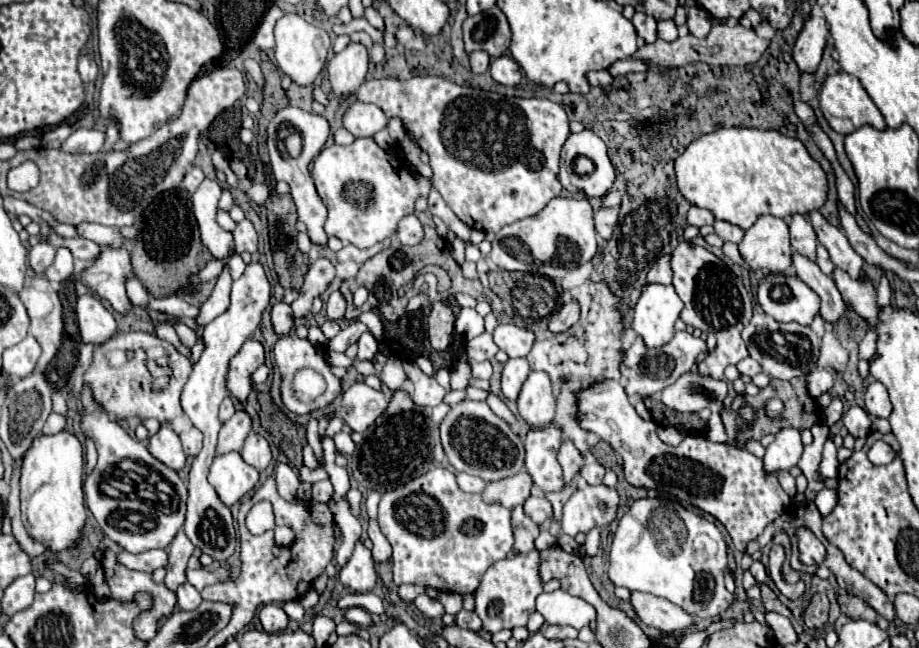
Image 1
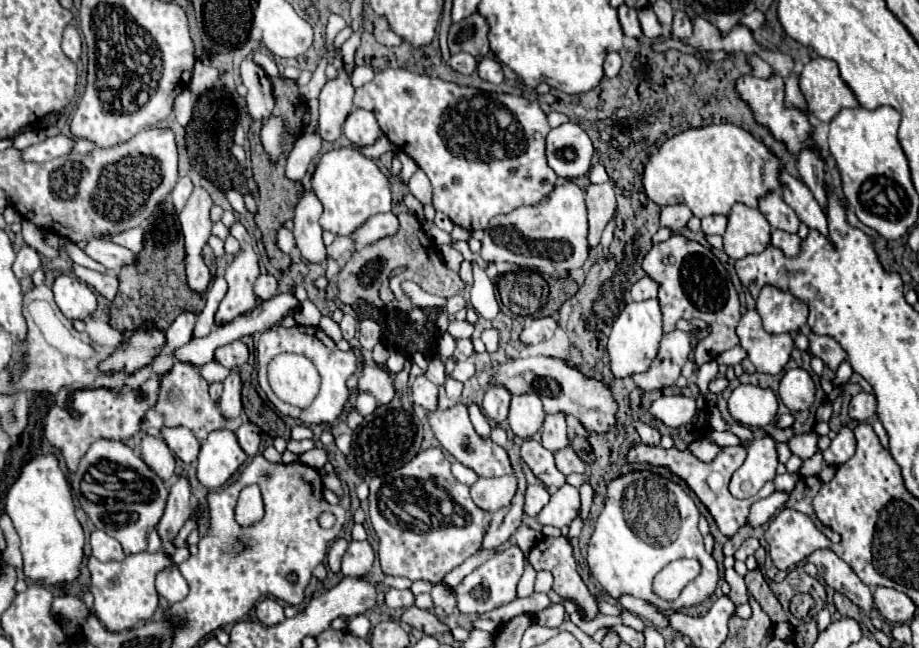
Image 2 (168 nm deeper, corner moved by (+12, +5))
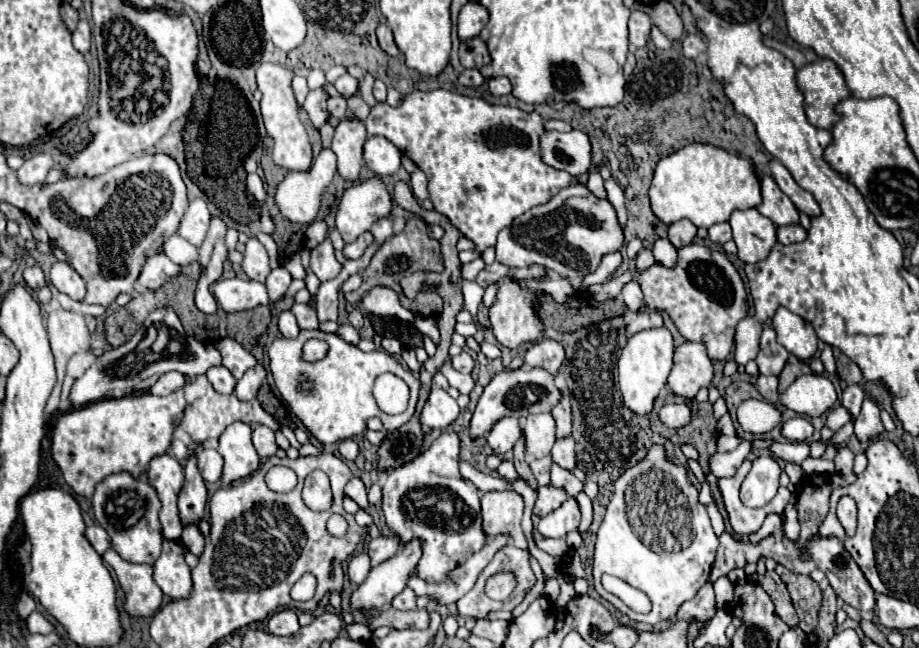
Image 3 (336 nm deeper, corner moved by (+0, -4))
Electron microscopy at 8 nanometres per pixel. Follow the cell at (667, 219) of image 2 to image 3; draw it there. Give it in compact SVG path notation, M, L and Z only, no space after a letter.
M680 219L680 221L676 221L676 223L670 225L668 237L670 237L670 241L672 241L672 245L674 245L676 249L686 247L686 245L690 245L690 243L694 241L694 237L696 237L696 227L694 227L688 219Z

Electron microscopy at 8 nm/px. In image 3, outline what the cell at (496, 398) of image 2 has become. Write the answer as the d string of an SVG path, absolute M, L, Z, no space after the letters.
M502 417L494 423L494 427L488 433L488 445L496 455L502 455L514 447L514 443L520 439L522 429L520 421L516 417Z

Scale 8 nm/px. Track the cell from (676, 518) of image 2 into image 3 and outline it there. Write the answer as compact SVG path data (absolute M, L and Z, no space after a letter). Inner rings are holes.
M660 445L652 447L648 455L636 465L624 471L620 479L614 483L614 493L610 497L606 517L598 529L596 537L596 551L594 551L594 585L600 593L600 577L604 573L614 575L628 585L644 591L652 601L652 611L646 615L632 615L632 619L642 623L658 623L664 619L676 619L676 613L680 605L688 599L692 599L700 587L704 587L710 581L710 567L714 563L718 549L718 537L712 531L710 517L706 509L698 501L698 491L694 485L690 485L686 477L686 467L678 463L666 461L664 449ZM674 539L672 547L666 545L666 541Z

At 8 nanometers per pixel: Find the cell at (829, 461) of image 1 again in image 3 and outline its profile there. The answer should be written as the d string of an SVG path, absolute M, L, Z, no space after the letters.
M774 443L770 447L772 455L778 457L778 459L784 459L784 461L790 461L790 463L802 463L808 455L810 455L810 445L808 443Z

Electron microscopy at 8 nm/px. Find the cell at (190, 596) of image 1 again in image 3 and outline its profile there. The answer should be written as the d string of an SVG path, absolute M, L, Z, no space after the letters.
M164 541L162 555L154 563L154 581L174 601L188 599L192 595L194 583L190 577L190 567L184 561L184 545L180 541Z

